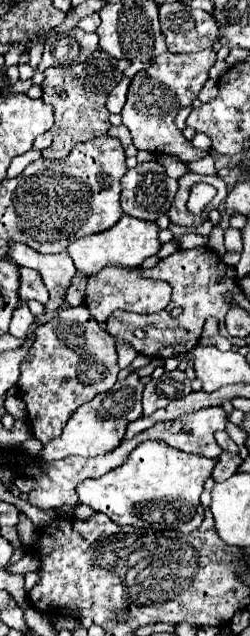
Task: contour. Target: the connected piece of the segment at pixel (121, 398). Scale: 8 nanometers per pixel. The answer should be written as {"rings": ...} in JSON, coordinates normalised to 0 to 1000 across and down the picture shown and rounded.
{"rings":[[[516,588],[500,597],[484,597],[476,613],[436,613],[420,619],[380,623],[364,632],[332,635],[276,657],[276,664],[252,673],[252,682],[236,689],[220,689],[172,701],[172,708],[156,711],[156,720],[172,726],[204,726],[204,723],[244,723],[244,720],[268,720],[292,714],[308,714],[308,717],[404,717],[404,714],[452,711],[484,698],[508,667],[548,660],[572,651],[572,642],[564,642],[572,613],[580,613],[580,604],[556,597],[556,591]]]}

